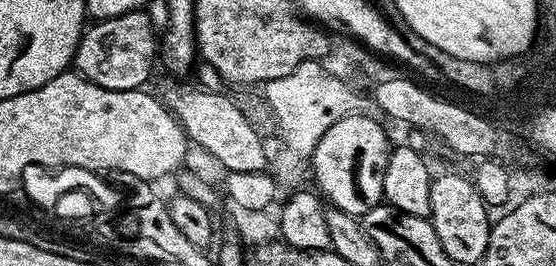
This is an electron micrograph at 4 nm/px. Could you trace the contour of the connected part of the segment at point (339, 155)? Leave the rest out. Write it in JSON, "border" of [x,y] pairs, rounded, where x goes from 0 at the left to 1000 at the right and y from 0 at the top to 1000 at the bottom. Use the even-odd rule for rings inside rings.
{"border":[[[644,429],[619,436],[594,470],[563,568],[558,658],[568,669],[574,729],[595,774],[638,816],[653,816],[665,786],[685,774],[701,579],[698,504],[678,455]]]}

